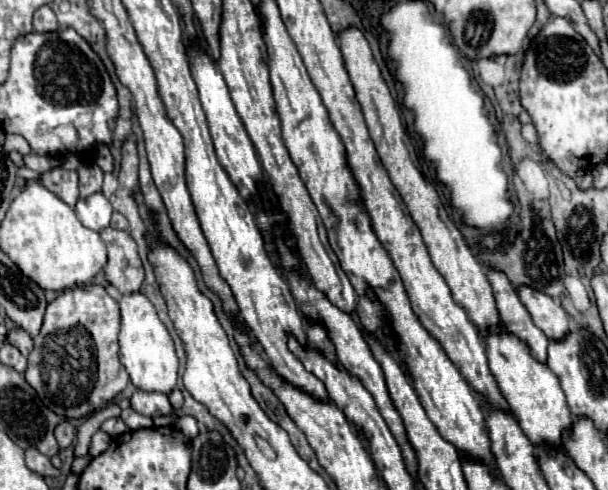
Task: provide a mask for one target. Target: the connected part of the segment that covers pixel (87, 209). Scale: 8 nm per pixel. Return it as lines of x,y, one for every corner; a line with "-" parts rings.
96,192
92,196
88,196
86,200
78,200
74,206
80,222
94,230
94,232
102,232
104,228
110,226
110,218
112,218
112,206
110,202
104,198
102,192

